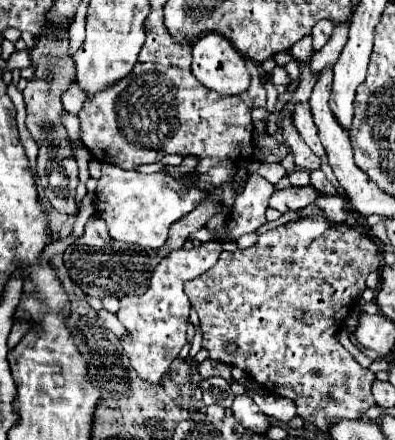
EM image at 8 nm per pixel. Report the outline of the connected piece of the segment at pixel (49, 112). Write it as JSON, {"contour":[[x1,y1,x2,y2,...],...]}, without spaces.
{"contour":[[37,40,35,48,31,50,31,60,35,68,35,78,29,80,27,88,23,90,25,104,27,104,27,128,33,134,35,142,39,144,37,156,37,174,43,182,45,196,53,204,53,208,61,214,75,214,75,188,79,184,77,178,77,162,73,158,73,150,67,144,67,132,61,124,61,94,67,86,75,80,73,60,67,54,69,40]]}

